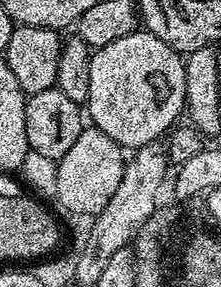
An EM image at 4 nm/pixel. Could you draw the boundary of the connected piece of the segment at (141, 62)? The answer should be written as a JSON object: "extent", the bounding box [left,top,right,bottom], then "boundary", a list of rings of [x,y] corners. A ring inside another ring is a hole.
{"extent":[87,28,185,148],"boundary":[[[138,28],[130,36],[114,40],[114,44],[92,50],[89,66],[87,117],[93,127],[110,136],[121,148],[139,148],[163,139],[177,125],[176,117],[181,117],[185,109],[184,58],[158,40],[158,36]]]}

